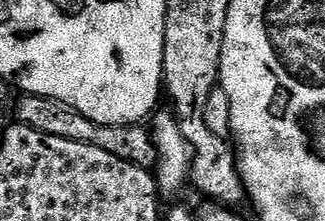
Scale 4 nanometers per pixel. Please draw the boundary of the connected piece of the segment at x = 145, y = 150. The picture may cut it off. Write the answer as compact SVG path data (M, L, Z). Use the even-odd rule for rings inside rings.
M26 95L18 103L17 122L28 125L40 133L48 133L52 137L64 137L68 141L80 141L84 145L96 145L96 149L104 149L104 153L112 153L112 157L120 157L120 161L135 163L147 169L158 166L158 150L154 144L154 136L145 126L135 125L100 125L88 117L84 117L76 109L64 105L55 99Z

